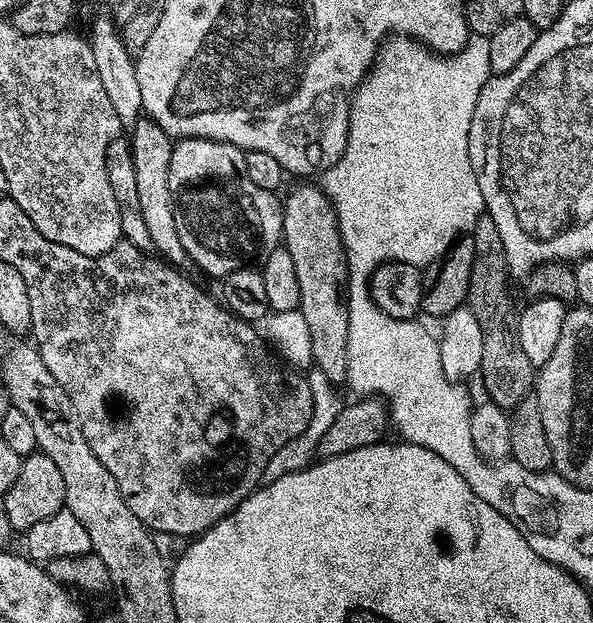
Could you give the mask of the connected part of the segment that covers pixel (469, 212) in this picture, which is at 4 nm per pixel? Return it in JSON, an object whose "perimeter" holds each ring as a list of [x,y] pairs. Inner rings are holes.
{"perimeter":[[[471,35],[469,39],[466,41],[466,45],[462,48],[460,52],[455,52],[449,58],[442,54],[435,54],[430,51],[429,48],[423,46],[419,41],[413,38],[390,38],[383,43],[382,47],[378,49],[378,56],[374,59],[374,66],[370,69],[366,74],[366,79],[362,81],[361,84],[358,85],[357,92],[354,93],[354,99],[350,101],[350,129],[348,130],[348,138],[346,139],[346,149],[344,150],[344,154],[342,157],[335,162],[335,164],[330,167],[326,172],[321,173],[320,176],[320,187],[323,192],[326,193],[327,198],[332,202],[332,206],[336,210],[336,214],[338,215],[338,229],[340,230],[340,234],[342,235],[342,246],[346,250],[346,266],[348,269],[348,303],[350,305],[350,309],[348,310],[348,374],[346,375],[346,384],[348,388],[351,388],[352,391],[358,392],[359,397],[362,398],[381,398],[388,405],[388,420],[392,425],[393,431],[394,428],[397,432],[397,435],[401,437],[404,441],[408,436],[410,438],[406,442],[407,444],[415,444],[416,446],[424,446],[428,450],[432,450],[436,454],[440,454],[440,458],[444,458],[444,462],[448,462],[448,466],[452,466],[452,470],[456,470],[456,474],[460,474],[460,478],[464,478],[464,482],[468,482],[468,486],[479,496],[480,498],[484,498],[484,502],[488,502],[488,506],[492,506],[495,510],[497,510],[500,514],[504,514],[504,518],[508,518],[511,520],[513,524],[517,524],[519,528],[525,530],[526,532],[535,532],[536,530],[536,522],[538,522],[538,510],[534,508],[532,510],[532,504],[536,502],[536,498],[528,498],[528,490],[526,490],[526,486],[522,484],[522,482],[526,482],[524,478],[524,474],[508,474],[508,458],[501,462],[487,462],[482,456],[479,455],[476,446],[473,444],[472,438],[472,426],[470,425],[471,413],[472,413],[472,403],[470,404],[470,396],[468,393],[462,389],[463,385],[458,382],[452,382],[449,378],[446,377],[444,370],[442,369],[442,358],[440,356],[440,350],[438,349],[438,340],[436,339],[435,333],[434,336],[429,332],[428,329],[425,328],[424,325],[418,324],[419,321],[417,319],[412,320],[397,320],[396,318],[392,318],[388,314],[384,314],[382,309],[378,307],[377,303],[372,299],[372,288],[371,288],[371,280],[372,277],[377,273],[378,269],[382,267],[383,264],[416,264],[419,266],[427,266],[426,264],[433,265],[435,261],[439,258],[446,255],[450,250],[451,244],[454,243],[455,240],[459,239],[463,234],[469,233],[471,229],[473,229],[474,223],[478,221],[478,217],[483,215],[484,205],[482,202],[482,195],[480,194],[480,186],[478,185],[478,179],[476,178],[476,174],[472,170],[472,162],[470,161],[470,155],[468,154],[468,130],[472,126],[472,114],[476,110],[476,102],[480,98],[480,90],[485,86],[487,80],[490,79],[492,73],[490,70],[490,63],[488,62],[488,46],[490,45],[489,39],[484,36]],[[522,484],[522,500],[518,500],[518,506],[514,506],[514,502],[510,502],[510,494],[518,488]]]}

